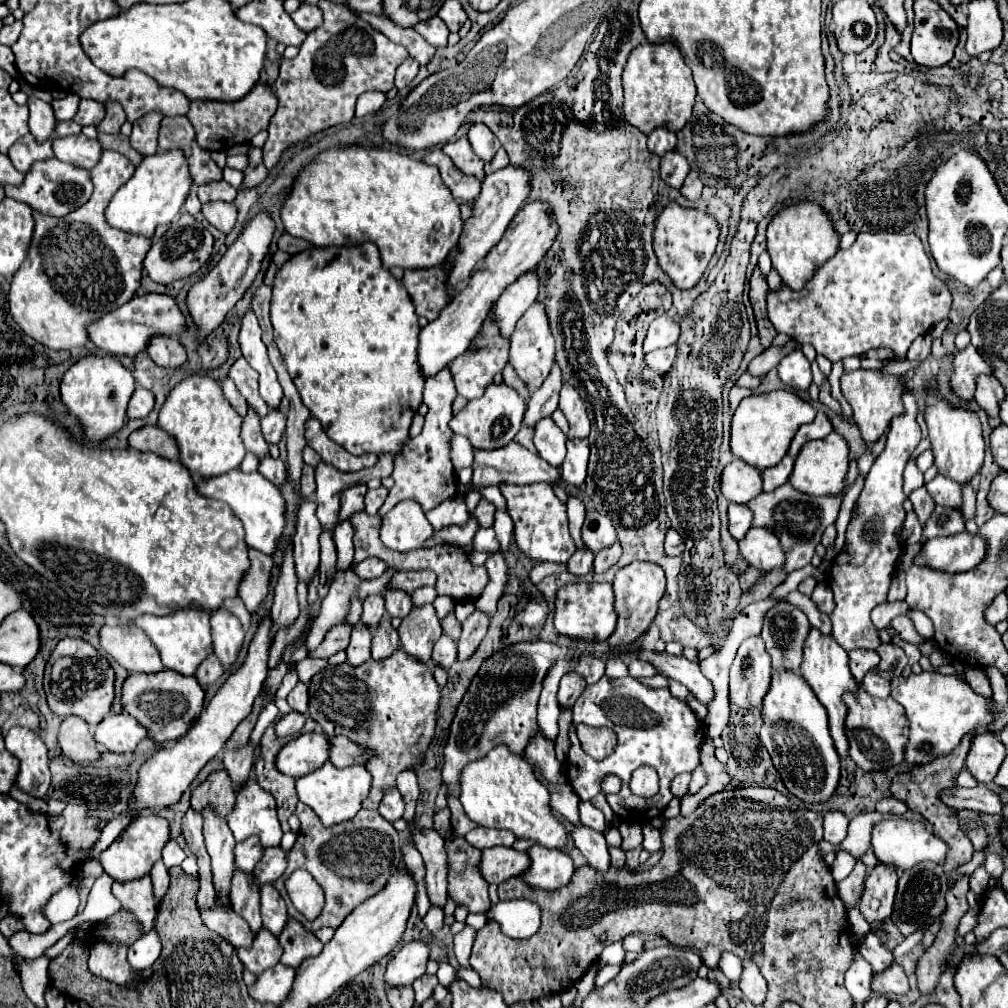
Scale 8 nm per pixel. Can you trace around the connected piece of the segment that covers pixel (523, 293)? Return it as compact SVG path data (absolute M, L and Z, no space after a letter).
M534 269L522 275L500 295L500 299L494 305L492 321L498 325L500 335L504 335L504 339L510 339L512 327L516 327L520 315L524 315L524 311L536 301L536 295L538 295L538 275Z

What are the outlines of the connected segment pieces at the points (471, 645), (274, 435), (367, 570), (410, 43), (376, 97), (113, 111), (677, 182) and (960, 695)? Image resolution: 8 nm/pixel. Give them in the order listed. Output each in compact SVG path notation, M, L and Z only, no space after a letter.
M474 611L464 623L462 623L462 637L458 641L458 661L470 659L482 639L486 637L488 631L488 617L480 611Z
M270 411L264 419L260 419L262 423L262 435L270 445L278 445L282 435L284 435L284 415L280 411Z
M374 557L362 561L360 565L354 567L354 573L358 573L362 579L380 577L384 571L386 571L386 563L384 563L384 561L378 561L378 559L374 559Z
M360 15L360 17L366 19L368 23L372 23L372 27L376 27L378 31L382 31L390 41L394 41L398 45L404 45L406 51L410 53L410 57L416 59L422 67L426 67L430 63L430 59L434 57L436 49L414 29L398 27L386 17L376 17L376 15Z
M372 91L372 93L362 93L358 103L356 103L356 117L364 117L368 113L374 113L382 107L382 103L386 101L384 93L380 91Z
M106 103L106 117L104 123L98 125L98 131L102 133L120 133L122 123L126 121L126 115L118 103Z
M670 151L662 157L660 161L660 177L666 185L674 187L674 189L680 189L684 179L688 177L690 173L690 165L688 161L684 159L684 155L676 153L676 151Z
M926 673L896 677L892 679L892 697L906 709L910 741L906 745L906 763L926 765L932 759L948 755L956 749L964 735L974 733L976 729L984 729L994 723L996 711L990 707L990 699L978 695L966 679L956 675L940 675Z

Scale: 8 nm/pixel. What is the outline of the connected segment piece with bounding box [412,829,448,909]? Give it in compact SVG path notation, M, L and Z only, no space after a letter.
M432 829L432 831L414 831L412 833L414 845L420 851L424 865L426 865L426 891L428 899L436 907L446 907L448 901L448 881L446 881L446 851L444 851L444 839Z

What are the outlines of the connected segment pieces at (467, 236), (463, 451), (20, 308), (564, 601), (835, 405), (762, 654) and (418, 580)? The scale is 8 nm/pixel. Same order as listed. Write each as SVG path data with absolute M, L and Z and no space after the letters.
M508 165L506 169L486 175L486 179L482 181L482 191L472 205L472 215L468 221L464 221L464 229L462 229L458 247L446 259L446 263L450 265L450 271L446 277L448 291L456 291L470 277L470 273L476 269L476 265L486 257L486 253L500 241L508 223L512 221L516 211L524 205L522 201L526 201L528 193L530 193L530 173L526 169Z
M456 435L452 439L452 451L450 451L454 469L464 469L464 467L472 467L474 463L474 447L468 443L468 439L464 439L462 435Z
M104 151L98 165L90 171L94 193L86 205L72 211L64 217L50 217L42 213L34 213L34 237L28 251L28 259L12 277L12 287L8 293L10 315L22 327L26 335L30 335L40 345L62 351L62 349L88 349L88 323L100 319L108 311L128 303L136 289L140 287L142 277L142 261L144 255L150 251L150 239L142 235L130 235L110 227L104 219L104 209L110 203L112 195L134 175L134 165L116 151Z
M572 583L556 593L556 615L554 627L562 637L586 639L586 641L606 641L616 629L614 593L610 583Z
M824 381L824 385L820 387L820 403L826 405L828 409L832 409L836 415L840 413L840 403L830 395L830 385L828 385L828 381Z
M760 637L746 639L730 667L730 701L742 711L760 709L772 681L770 655Z
M424 569L424 571L402 571L402 573L392 575L392 579L384 591L388 591L388 587L396 587L396 589L412 595L412 591L416 591L424 585L434 585L434 583L436 583L436 575L428 569Z

